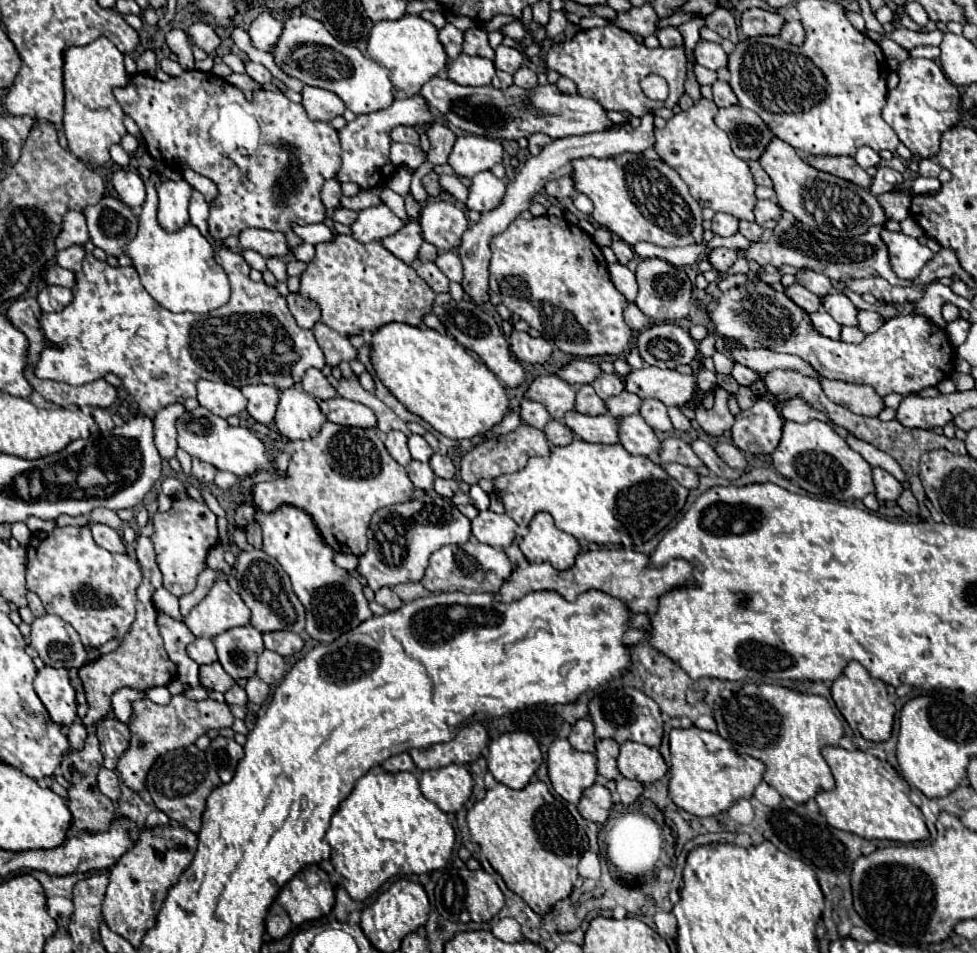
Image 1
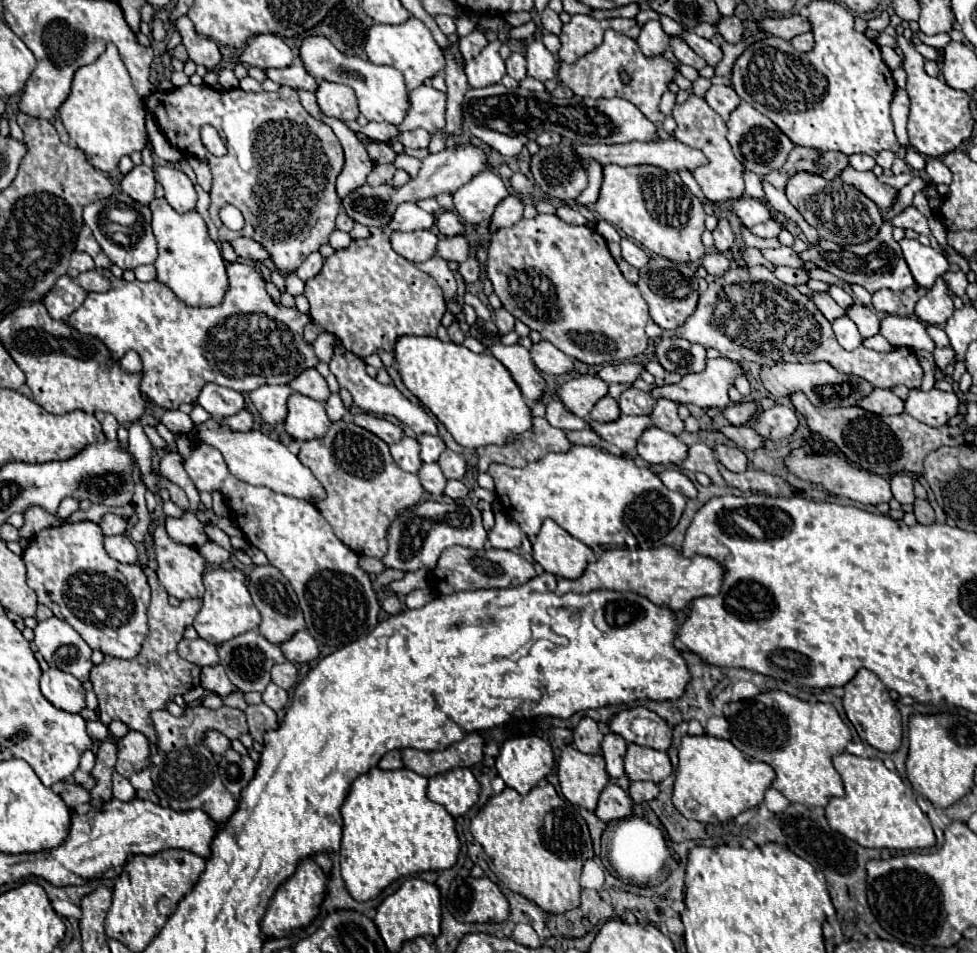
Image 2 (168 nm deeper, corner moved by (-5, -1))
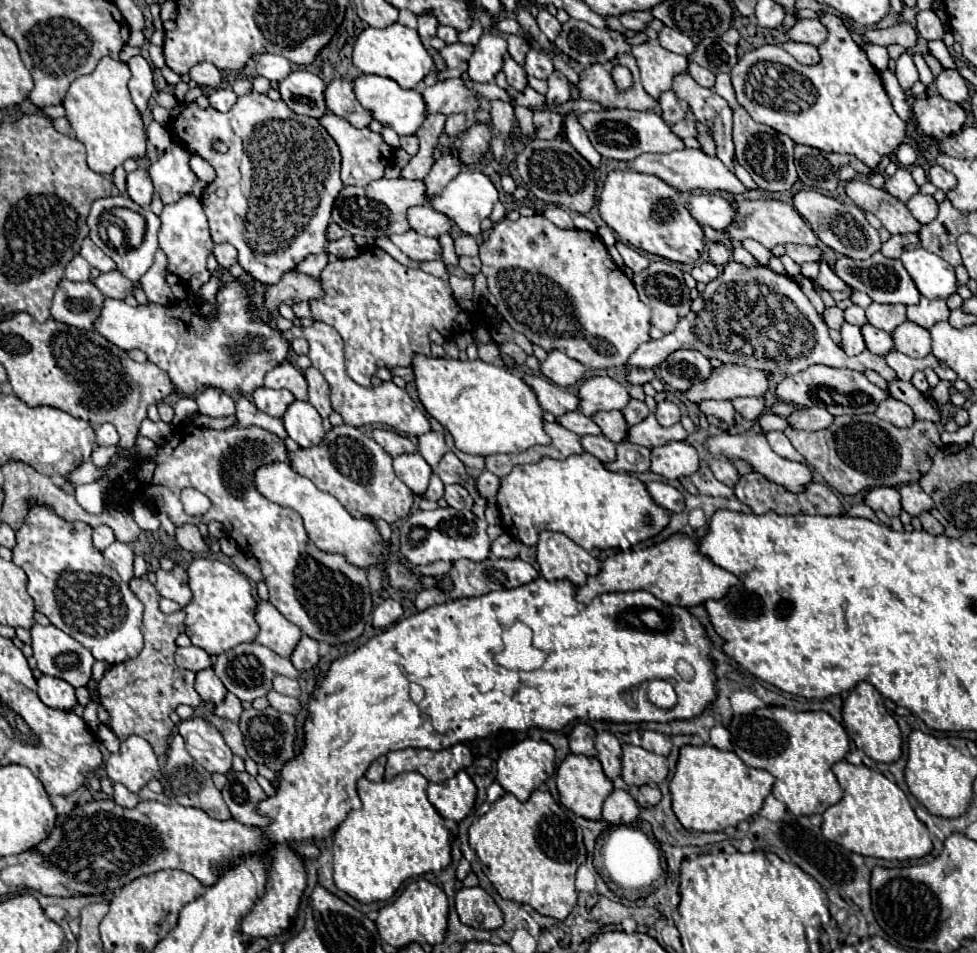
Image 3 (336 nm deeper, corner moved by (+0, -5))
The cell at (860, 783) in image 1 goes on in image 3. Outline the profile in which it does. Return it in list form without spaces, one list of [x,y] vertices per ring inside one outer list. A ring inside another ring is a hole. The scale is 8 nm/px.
[[[840,760],[832,766],[844,796],[822,814],[822,836],[862,856],[882,860],[924,858],[932,850],[928,828],[916,818],[906,794],[878,770]]]

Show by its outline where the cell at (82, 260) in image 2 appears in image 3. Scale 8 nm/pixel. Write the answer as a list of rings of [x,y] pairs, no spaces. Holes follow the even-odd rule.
[[[76,254],[66,266],[66,278],[68,280],[90,280],[90,270],[92,266],[80,254]]]

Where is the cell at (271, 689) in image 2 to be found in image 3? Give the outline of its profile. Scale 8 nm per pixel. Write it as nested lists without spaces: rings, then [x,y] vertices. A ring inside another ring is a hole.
[[[270,692],[268,696],[268,702],[272,708],[280,710],[280,712],[288,712],[288,714],[298,714],[302,710],[300,706],[300,700],[298,698],[290,698],[290,696],[284,696],[284,694],[278,694],[278,692]]]

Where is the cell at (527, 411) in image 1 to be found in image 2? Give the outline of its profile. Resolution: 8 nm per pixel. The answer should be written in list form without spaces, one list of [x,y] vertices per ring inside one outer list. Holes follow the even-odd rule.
[[[551,400],[547,404],[545,418],[549,424],[553,424],[555,428],[561,428],[561,430],[583,430],[589,426],[583,418],[577,418],[571,412],[567,412],[559,400]]]

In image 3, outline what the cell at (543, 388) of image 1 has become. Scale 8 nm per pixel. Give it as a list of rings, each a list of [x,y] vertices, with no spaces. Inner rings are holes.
[[[594,376],[580,386],[580,412],[584,416],[594,416],[600,410],[624,410],[628,400],[628,388],[608,376]]]

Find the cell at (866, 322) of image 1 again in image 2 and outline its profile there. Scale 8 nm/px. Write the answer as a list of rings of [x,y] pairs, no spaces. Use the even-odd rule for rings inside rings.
[[[883,316],[881,318],[881,332],[885,340],[893,346],[909,346],[915,350],[935,350],[927,328],[917,318],[903,318],[903,316]]]

